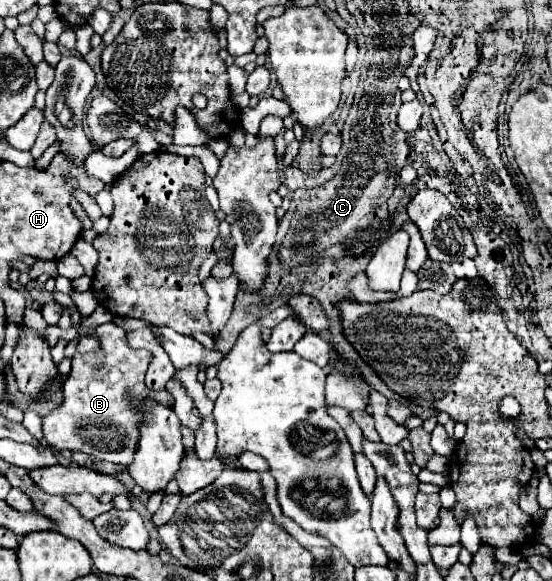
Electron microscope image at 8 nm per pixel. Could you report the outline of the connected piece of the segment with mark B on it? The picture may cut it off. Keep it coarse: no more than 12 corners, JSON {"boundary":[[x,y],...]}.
{"boundary":[[98,326],[100,352],[72,358],[44,440],[128,466],[152,398],[152,352]]}

